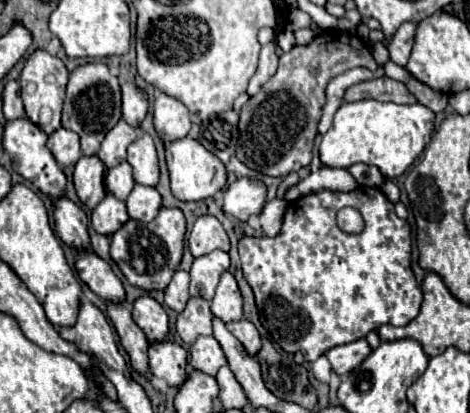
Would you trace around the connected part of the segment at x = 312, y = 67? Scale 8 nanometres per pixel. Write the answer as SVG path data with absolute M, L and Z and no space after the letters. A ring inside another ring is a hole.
M333 29L325 31L305 47L297 45L289 53L283 53L277 73L241 109L237 159L271 177L285 177L291 171L299 171L301 167L309 165L317 123L325 105L327 83L335 75L361 65L375 71L377 63L367 51L365 41L357 35Z

